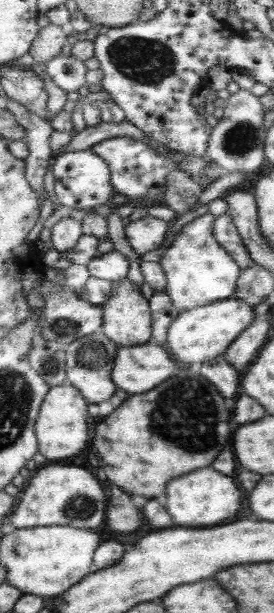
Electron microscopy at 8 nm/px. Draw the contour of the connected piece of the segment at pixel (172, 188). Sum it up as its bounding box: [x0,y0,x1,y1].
[161,170,202,214]

